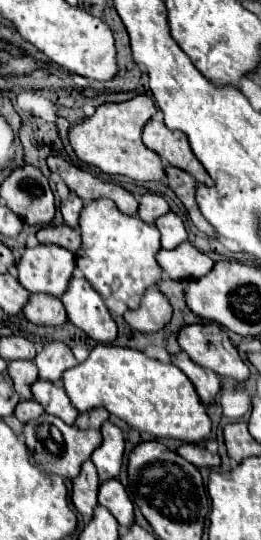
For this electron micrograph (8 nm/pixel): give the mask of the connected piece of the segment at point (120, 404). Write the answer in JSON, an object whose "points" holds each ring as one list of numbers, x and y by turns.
{"points":[[97,344,83,364,69,368,63,374,63,386,79,412,91,412,105,406,131,428,155,438,177,438,181,442,199,444,211,434,211,418,191,380,177,366,147,358,133,348]]}

